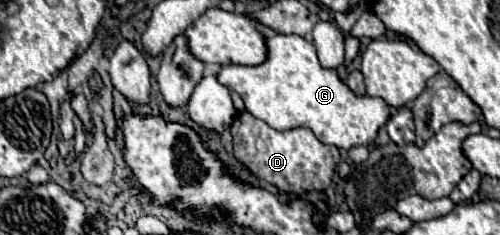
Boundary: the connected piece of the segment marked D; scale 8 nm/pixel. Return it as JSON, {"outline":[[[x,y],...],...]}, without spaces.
{"outline":[[[241,112],[231,124],[233,154],[235,158],[257,178],[267,184],[277,186],[281,192],[303,196],[307,192],[321,192],[331,184],[333,172],[339,164],[339,150],[335,146],[323,144],[315,138],[309,128],[293,130],[273,130],[263,120],[257,120],[249,112]]]}

